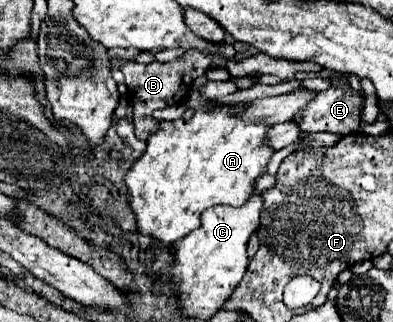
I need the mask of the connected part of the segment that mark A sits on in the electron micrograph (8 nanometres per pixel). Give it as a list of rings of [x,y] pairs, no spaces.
[[[200,100],[194,116],[190,120],[160,122],[158,132],[148,138],[144,154],[124,176],[128,186],[128,204],[136,216],[138,232],[150,236],[166,246],[182,240],[192,230],[200,228],[200,214],[216,204],[240,208],[252,194],[254,182],[266,172],[266,164],[272,158],[272,150],[266,146],[268,126],[246,124],[238,114],[244,106],[208,110],[206,100]]]

